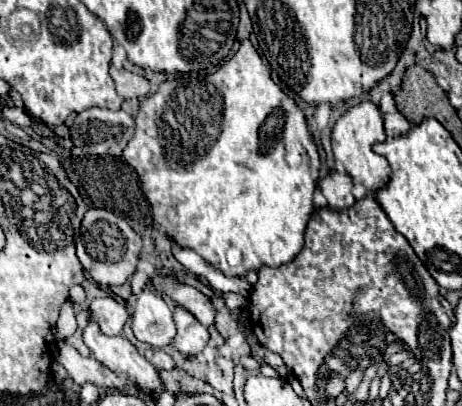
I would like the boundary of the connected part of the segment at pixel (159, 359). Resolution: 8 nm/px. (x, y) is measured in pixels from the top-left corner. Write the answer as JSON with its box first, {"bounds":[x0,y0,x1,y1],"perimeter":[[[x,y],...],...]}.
{"bounds":[145,349,175,371],"perimeter":[[[147,349],[147,351],[145,351],[145,359],[147,359],[151,365],[155,365],[157,369],[169,371],[169,369],[175,367],[173,359],[171,359],[165,351],[161,351],[161,349]]]}

